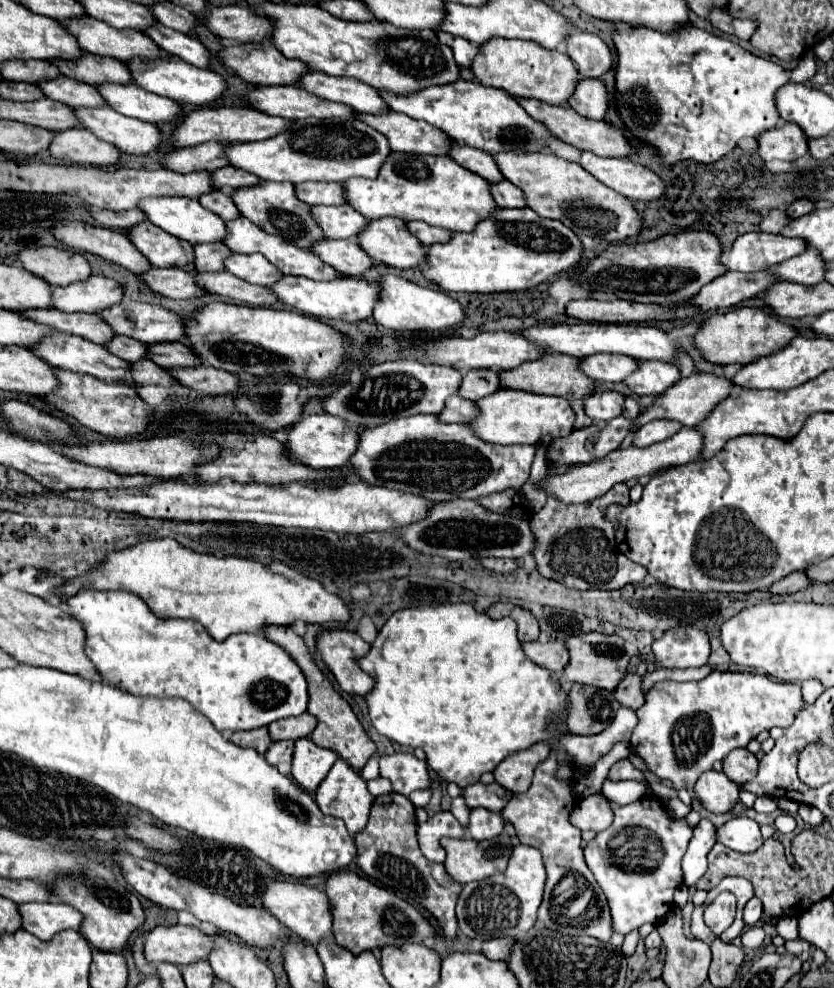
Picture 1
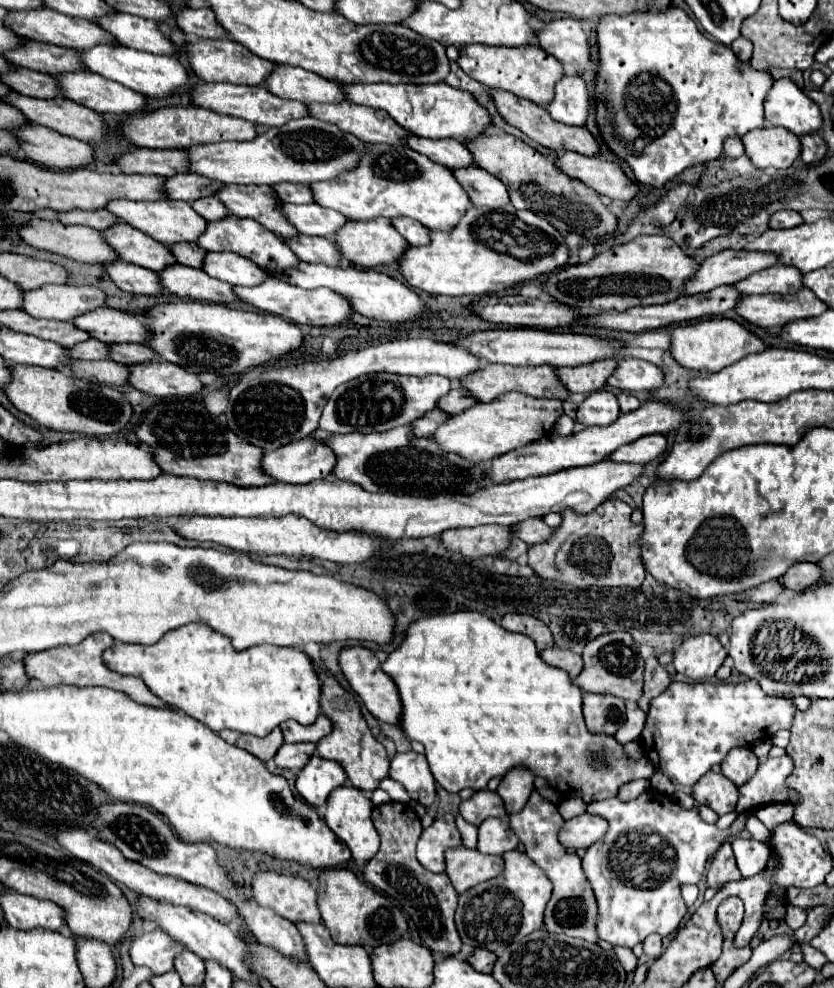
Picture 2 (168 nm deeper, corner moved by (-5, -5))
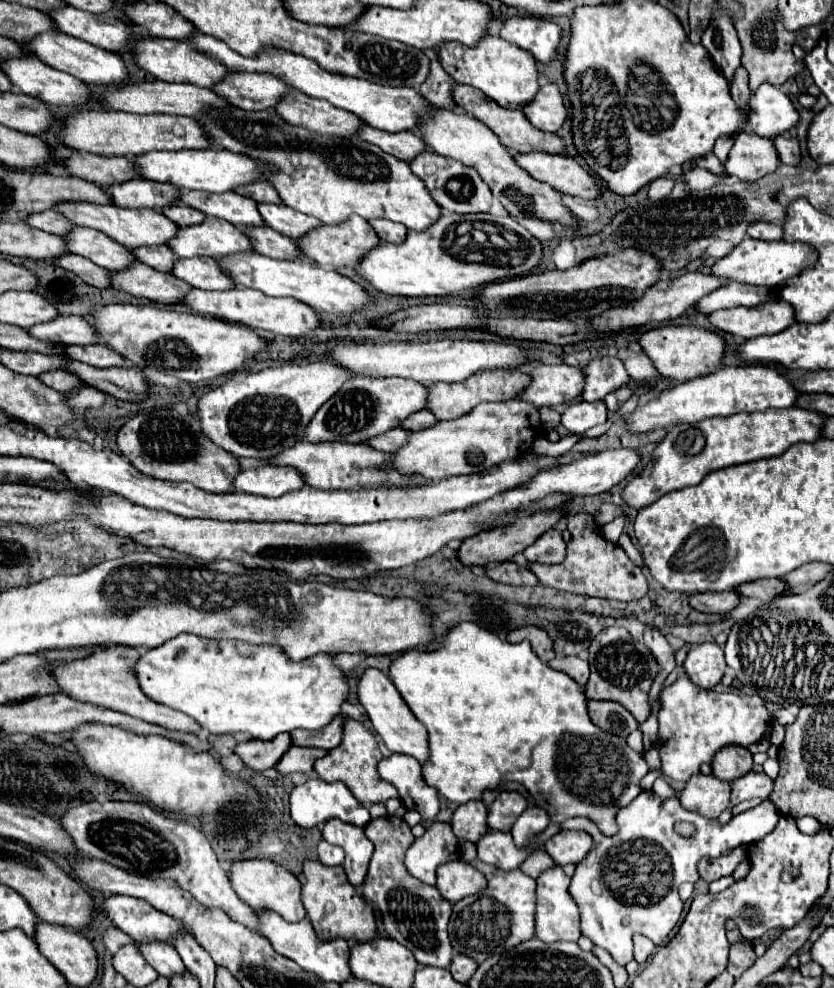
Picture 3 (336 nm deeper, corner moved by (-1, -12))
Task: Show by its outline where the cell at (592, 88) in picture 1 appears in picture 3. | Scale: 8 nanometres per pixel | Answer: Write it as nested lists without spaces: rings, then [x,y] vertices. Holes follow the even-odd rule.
[[[556,84],[540,86],[536,98],[532,98],[528,106],[522,106],[522,112],[528,122],[542,132],[556,132],[568,116],[566,106],[562,102],[562,94]]]

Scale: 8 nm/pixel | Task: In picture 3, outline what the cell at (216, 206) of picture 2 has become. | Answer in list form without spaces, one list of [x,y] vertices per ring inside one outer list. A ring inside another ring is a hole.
[[[174,204],[174,206],[168,206],[166,210],[162,210],[166,218],[170,218],[176,226],[192,226],[196,222],[202,222],[204,220],[204,214],[190,208],[190,206],[182,206],[182,204]]]

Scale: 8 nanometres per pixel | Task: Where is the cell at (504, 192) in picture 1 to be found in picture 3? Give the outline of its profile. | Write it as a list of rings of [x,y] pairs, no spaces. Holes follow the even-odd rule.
[[[430,150],[416,156],[412,162],[408,162],[410,170],[424,182],[426,190],[432,194],[434,202],[440,204],[442,210],[468,214],[468,212],[488,212],[492,204],[492,192],[486,186],[486,182],[476,174],[476,170],[464,166],[462,162],[456,162],[452,158],[438,156]]]

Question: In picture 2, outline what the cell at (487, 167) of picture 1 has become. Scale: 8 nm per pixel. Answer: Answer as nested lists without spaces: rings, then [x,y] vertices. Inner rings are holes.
[[[412,137],[406,139],[408,147],[416,149],[418,153],[430,157],[434,163],[442,163],[448,169],[458,169],[458,167],[470,167],[474,165],[474,157],[470,155],[468,147],[456,139],[424,139],[424,137]]]

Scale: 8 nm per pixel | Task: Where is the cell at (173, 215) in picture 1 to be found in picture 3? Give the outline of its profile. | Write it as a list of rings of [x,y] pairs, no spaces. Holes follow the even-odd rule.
[[[58,202],[54,206],[62,216],[66,216],[76,226],[86,226],[104,232],[108,238],[116,240],[118,244],[126,248],[138,248],[138,246],[152,246],[152,244],[166,244],[172,234],[176,234],[176,224],[172,224],[162,212],[148,210],[148,208],[120,208],[112,204],[88,204],[88,202]]]

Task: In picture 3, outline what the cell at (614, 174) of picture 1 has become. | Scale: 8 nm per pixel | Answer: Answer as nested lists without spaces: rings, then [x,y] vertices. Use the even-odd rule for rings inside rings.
[[[528,152],[514,154],[514,162],[532,178],[550,184],[562,194],[580,196],[586,200],[594,200],[600,194],[594,178],[574,158],[548,152]]]

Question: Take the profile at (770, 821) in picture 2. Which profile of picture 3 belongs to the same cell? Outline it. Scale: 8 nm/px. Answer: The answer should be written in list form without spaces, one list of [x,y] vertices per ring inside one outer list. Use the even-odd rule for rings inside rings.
[[[640,792],[638,798],[634,802],[630,802],[630,806],[618,810],[616,822],[618,822],[620,832],[612,838],[606,838],[598,830],[598,826],[594,822],[590,822],[588,818],[570,818],[570,820],[562,822],[560,826],[564,830],[584,830],[594,840],[588,856],[580,864],[576,864],[576,872],[574,872],[572,884],[570,884],[570,896],[580,910],[582,934],[588,936],[596,946],[608,950],[610,956],[620,966],[626,966],[632,960],[632,934],[646,934],[656,946],[660,946],[668,938],[668,934],[672,932],[672,928],[676,926],[676,922],[680,920],[680,914],[682,914],[682,900],[678,896],[678,886],[682,882],[696,882],[700,878],[698,870],[696,870],[698,860],[704,856],[720,856],[722,852],[728,852],[736,846],[744,846],[744,844],[764,838],[766,834],[770,834],[774,830],[778,818],[780,818],[780,814],[778,814],[776,806],[770,800],[764,800],[760,806],[746,810],[742,814],[736,814],[736,816],[732,816],[730,822],[720,824],[718,820],[710,820],[696,812],[686,810],[680,804],[678,792],[666,800],[654,792]],[[678,820],[692,822],[696,826],[696,834],[690,838],[682,838],[680,834],[676,834],[674,824]]]

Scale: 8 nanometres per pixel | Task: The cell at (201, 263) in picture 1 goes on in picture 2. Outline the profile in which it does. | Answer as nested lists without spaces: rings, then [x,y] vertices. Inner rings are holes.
[[[176,243],[170,247],[170,251],[174,253],[174,257],[180,265],[188,265],[188,267],[196,267],[196,269],[202,269],[202,265],[204,265],[206,251],[200,251],[200,247],[196,243]]]

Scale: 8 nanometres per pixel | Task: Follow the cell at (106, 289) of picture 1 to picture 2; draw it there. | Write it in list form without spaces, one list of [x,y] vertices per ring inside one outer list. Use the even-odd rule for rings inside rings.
[[[44,285],[26,291],[22,305],[28,315],[58,321],[72,321],[98,307],[104,307],[104,291],[88,285]]]

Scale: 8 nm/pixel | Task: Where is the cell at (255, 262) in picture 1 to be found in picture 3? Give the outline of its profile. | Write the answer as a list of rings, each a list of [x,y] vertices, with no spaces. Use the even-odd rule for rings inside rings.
[[[188,258],[176,260],[172,274],[192,288],[200,290],[228,290],[234,288],[234,282],[220,270],[214,258]]]

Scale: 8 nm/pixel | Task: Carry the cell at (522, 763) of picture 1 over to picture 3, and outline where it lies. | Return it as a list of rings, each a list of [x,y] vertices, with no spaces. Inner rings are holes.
[[[502,790],[488,808],[488,828],[510,832],[512,824],[526,808],[528,808],[528,802],[522,794]]]

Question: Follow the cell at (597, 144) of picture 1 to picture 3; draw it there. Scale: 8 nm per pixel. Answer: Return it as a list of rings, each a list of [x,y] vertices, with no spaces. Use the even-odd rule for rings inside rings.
[[[456,84],[452,88],[452,98],[460,108],[464,108],[468,114],[478,118],[480,122],[484,122],[500,138],[500,142],[514,154],[516,152],[538,152],[538,150],[550,152],[550,154],[562,154],[562,150],[564,150],[564,144],[556,134],[548,134],[548,132],[532,128],[532,124],[524,118],[524,114],[520,110],[506,110],[506,108],[498,106],[496,102],[492,102],[490,98],[486,98],[480,90],[476,90],[472,86]]]

